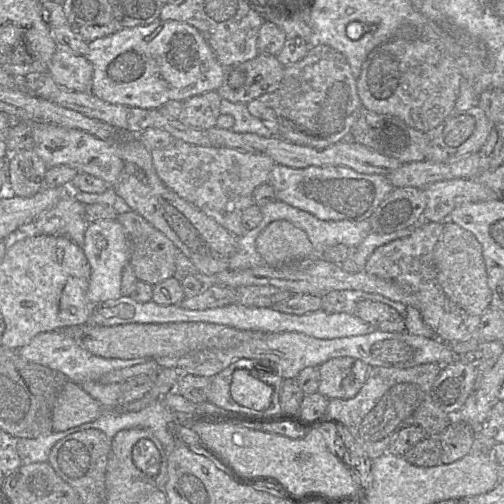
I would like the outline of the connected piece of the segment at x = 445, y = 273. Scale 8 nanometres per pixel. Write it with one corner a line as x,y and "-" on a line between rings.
446,222
434,248
434,259
438,268
438,281
447,297
468,314
481,316
491,306
492,294
482,246
476,237
454,222

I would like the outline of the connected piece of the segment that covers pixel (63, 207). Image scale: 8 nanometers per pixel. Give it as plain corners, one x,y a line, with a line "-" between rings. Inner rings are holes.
70,193
39,215
31,230
44,235
67,237
82,248
89,225
85,210
86,206

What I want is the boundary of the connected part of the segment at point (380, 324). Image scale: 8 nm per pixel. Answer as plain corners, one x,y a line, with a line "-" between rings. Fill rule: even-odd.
362,300
355,305
353,314
384,332
404,332
404,316
389,305
372,300

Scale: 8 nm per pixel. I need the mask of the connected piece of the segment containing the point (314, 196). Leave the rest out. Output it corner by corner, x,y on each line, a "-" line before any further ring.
275,163
267,183
273,187
276,199
321,220
334,221
368,219
393,190
393,185
385,175
359,173
344,166
292,168

